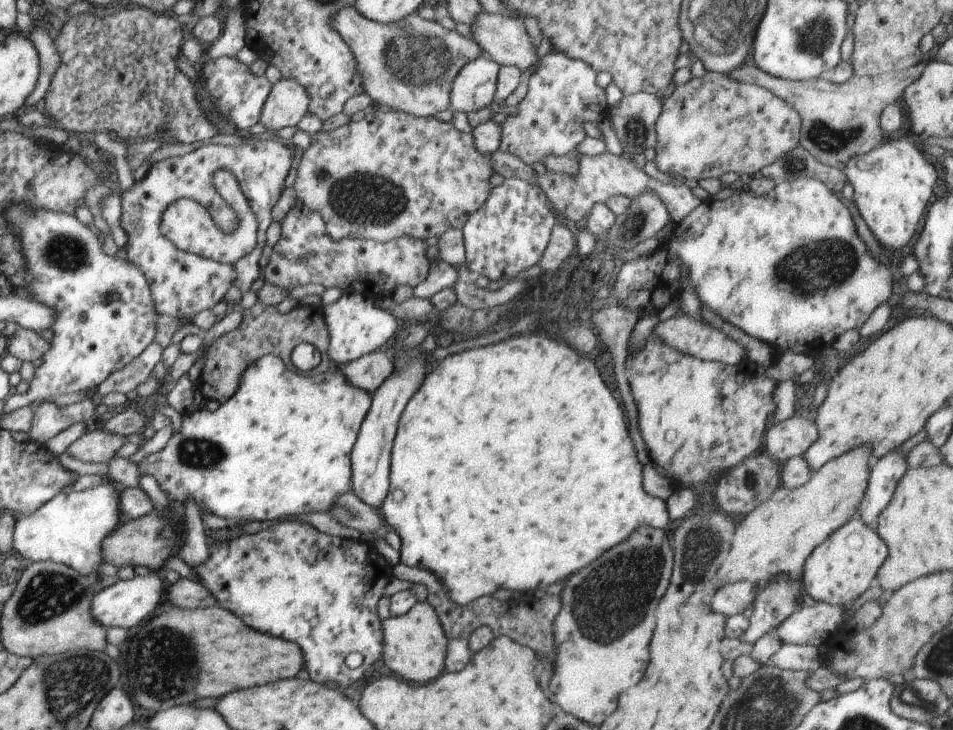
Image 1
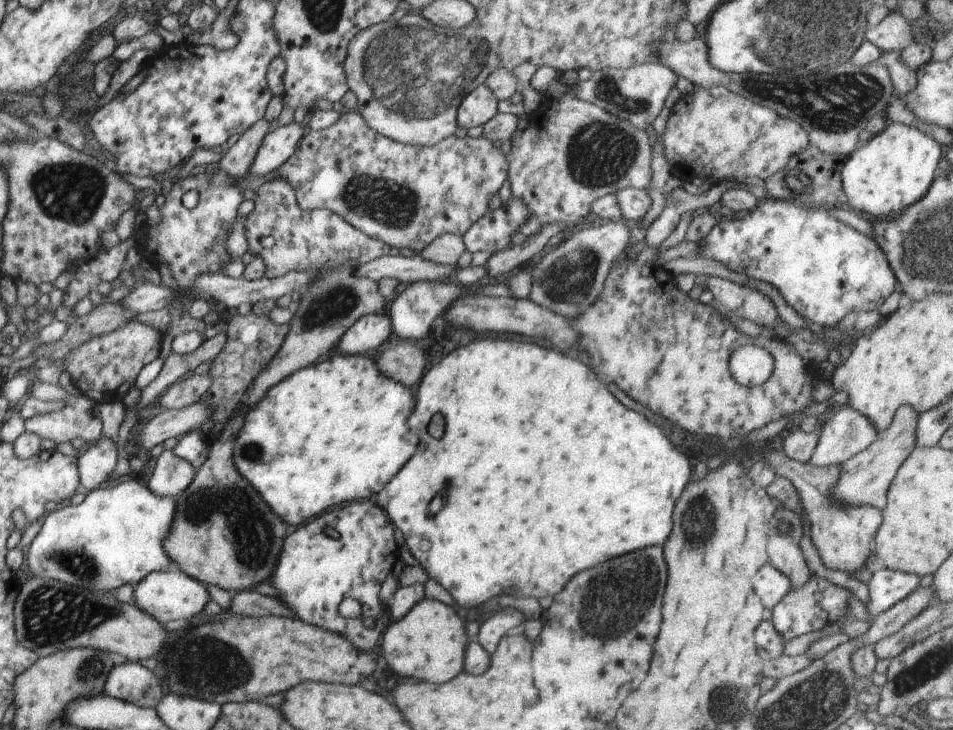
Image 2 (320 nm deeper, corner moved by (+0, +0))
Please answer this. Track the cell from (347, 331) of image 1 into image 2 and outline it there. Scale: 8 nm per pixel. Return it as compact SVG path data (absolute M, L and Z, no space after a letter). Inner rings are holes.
M387 311L364 315L341 335L336 347L344 355L366 355L386 342L392 332Z

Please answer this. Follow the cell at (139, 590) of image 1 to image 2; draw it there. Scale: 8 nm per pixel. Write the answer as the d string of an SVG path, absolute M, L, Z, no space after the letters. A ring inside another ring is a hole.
M175 567L146 576L134 588L133 598L136 606L148 612L154 619L158 619L163 625L170 620L202 617L204 606L211 600L204 583Z

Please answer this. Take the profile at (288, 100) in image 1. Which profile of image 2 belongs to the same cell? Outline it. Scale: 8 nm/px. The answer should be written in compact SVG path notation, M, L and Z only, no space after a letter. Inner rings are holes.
M263 118L255 122L223 152L223 157L214 166L233 179L246 177L264 137L271 130L269 123Z

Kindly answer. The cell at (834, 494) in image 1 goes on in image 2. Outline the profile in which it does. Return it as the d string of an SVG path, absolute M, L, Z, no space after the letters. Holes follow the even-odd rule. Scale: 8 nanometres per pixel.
M903 404L896 409L888 428L881 430L876 440L841 466L841 476L833 489L833 497L841 505L868 505L883 511L887 503L887 490L902 463L916 448L916 429L919 414L912 405Z

